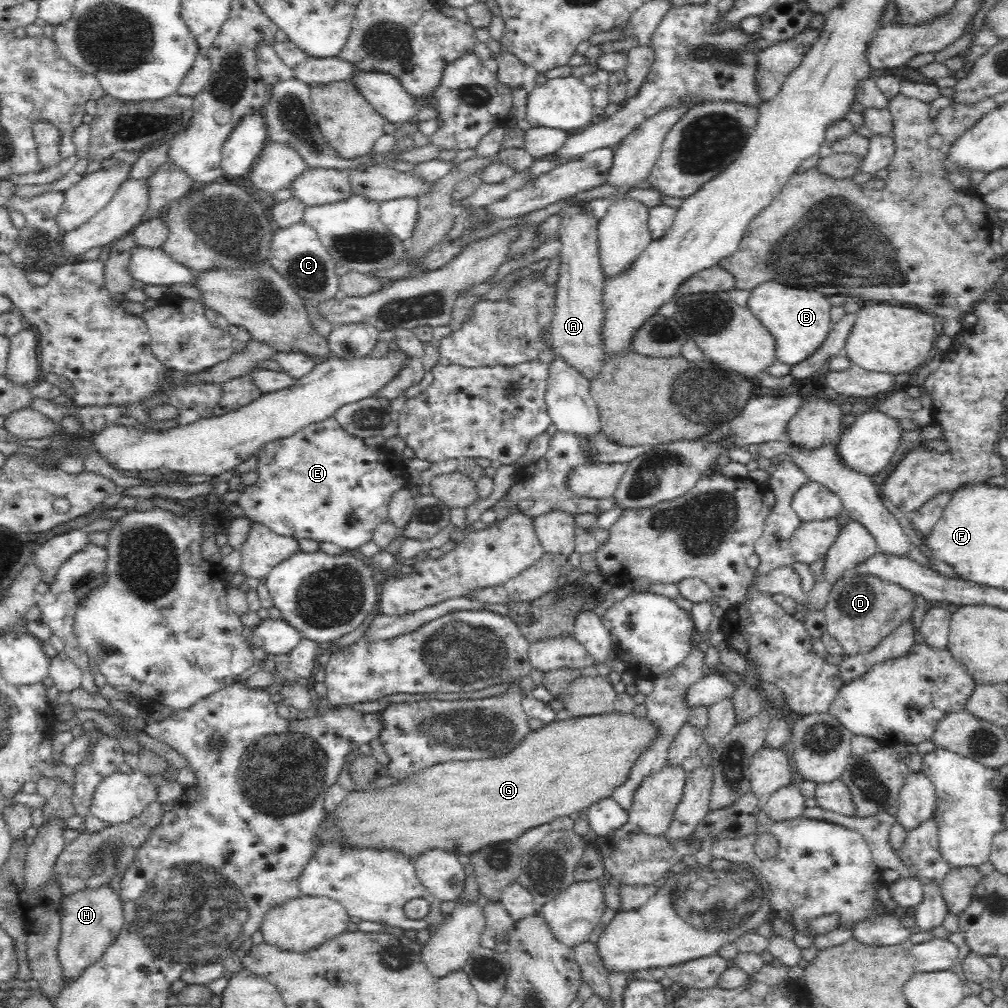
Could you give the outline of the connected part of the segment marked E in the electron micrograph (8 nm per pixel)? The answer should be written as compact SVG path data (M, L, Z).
M333 416L326 418L326 420L321 420L320 422L307 424L304 428L299 428L298 432L294 432L294 434L291 434L290 436L263 444L258 450L253 452L252 456L254 456L255 462L254 474L257 476L256 482L248 488L243 488L243 492L236 503L243 509L244 516L265 524L270 530L273 530L278 534L291 536L296 540L308 538L308 540L316 540L318 543L332 542L332 544L344 548L345 551L354 550L354 548L360 548L360 546L368 544L373 536L374 530L381 524L387 522L389 518L390 501L398 494L398 492L404 492L408 488L408 469L401 462L399 456L395 455L390 449L385 448L384 446L376 448L368 446L364 441L364 438L352 436L349 432L346 432Z

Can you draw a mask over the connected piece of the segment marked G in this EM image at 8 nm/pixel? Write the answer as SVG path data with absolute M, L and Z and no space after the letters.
M608 714L604 716L590 717L571 717L564 721L555 721L546 724L540 730L534 731L532 735L526 737L514 751L495 758L477 759L477 760L458 760L456 762L446 762L422 768L420 771L409 774L406 778L398 779L391 786L386 788L367 788L365 790L350 791L346 798L334 810L325 812L321 824L314 830L310 836L310 844L316 852L320 847L338 847L340 851L358 851L358 848L376 848L376 850L400 850L408 859L416 859L416 856L424 854L426 850L440 848L446 852L461 854L472 854L492 843L501 843L504 841L516 841L522 834L544 824L552 824L558 817L573 817L575 813L582 809L587 809L597 800L610 795L616 785L619 785L629 769L632 767L636 758L652 743L655 737L655 729L647 720L637 720L630 716L619 716L618 714Z

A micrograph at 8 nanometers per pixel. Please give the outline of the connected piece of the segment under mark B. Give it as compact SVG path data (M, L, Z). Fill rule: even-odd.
M768 280L751 289L746 306L773 336L775 360L790 366L806 360L818 350L824 343L829 324L832 322L829 316L832 305L827 296L805 288L790 287L774 280Z

